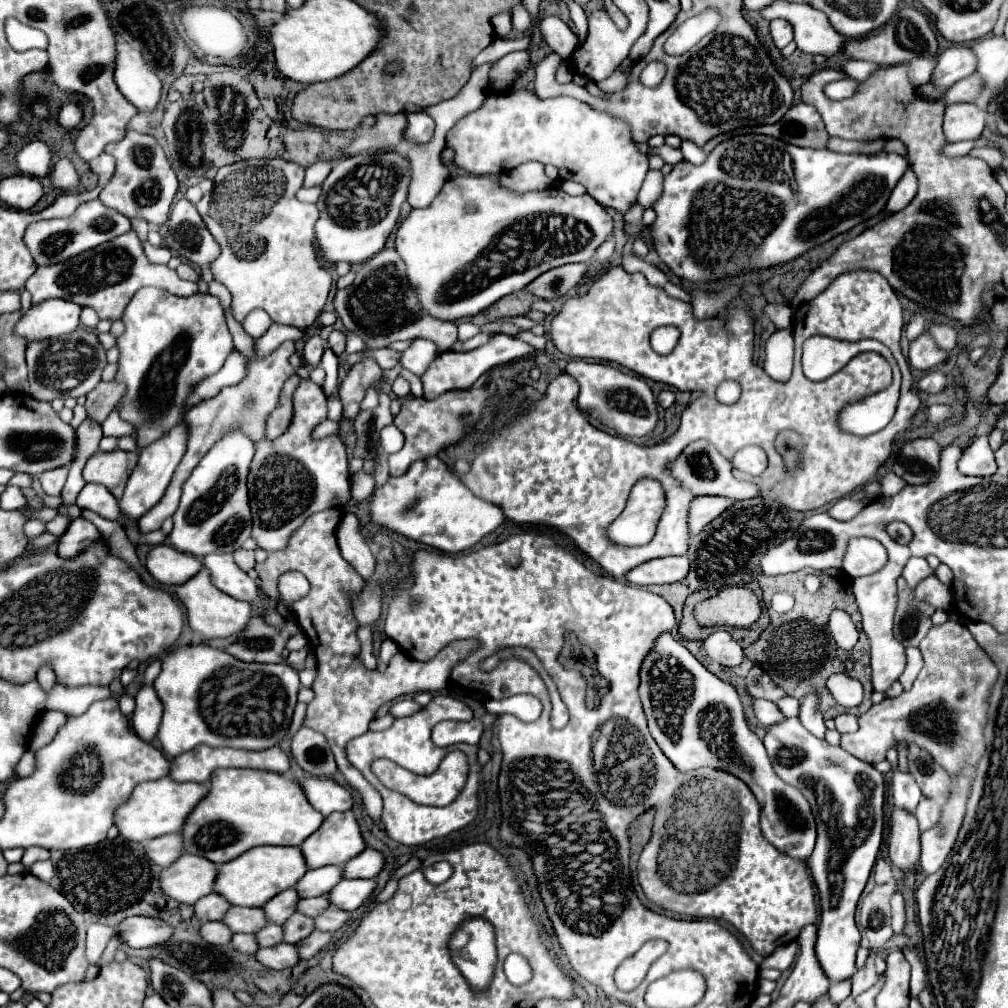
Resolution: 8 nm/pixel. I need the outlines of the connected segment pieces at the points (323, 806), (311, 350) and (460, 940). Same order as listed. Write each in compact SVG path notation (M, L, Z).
M302 778L300 786L306 800L324 816L330 812L344 812L352 808L352 796L346 788L328 778Z
M310 336L310 338L306 340L304 354L302 354L304 364L306 364L306 366L318 366L324 348L326 348L326 342L324 342L320 336Z
M472 916L470 920L466 918L456 928L456 932L450 936L448 950L450 950L450 958L452 958L454 966L460 970L460 974L466 978L468 986L474 992L484 992L492 984L498 954L496 954L496 932L488 920L482 920L478 916Z

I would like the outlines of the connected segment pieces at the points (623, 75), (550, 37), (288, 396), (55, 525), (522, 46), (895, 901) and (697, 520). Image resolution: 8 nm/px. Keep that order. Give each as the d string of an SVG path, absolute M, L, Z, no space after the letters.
M626 60L610 78L606 78L604 82L596 82L598 88L602 92L614 92L614 90L620 90L622 86L626 86L626 78L628 78L628 72L632 68L632 60Z
M556 16L542 18L540 24L538 24L538 28L540 28L542 38L548 42L548 46L556 54L560 54L562 58L570 58L574 54L574 50L578 48L576 34L560 18L556 18Z
M290 376L280 392L280 400L278 406L274 408L274 412L270 412L270 416L266 418L266 438L274 440L278 438L282 432L286 432L288 424L290 424L290 416L292 416L292 392L298 386L300 376Z
M58 514L52 522L46 522L46 530L60 538L66 532L66 526L70 526L70 522L72 522L72 518L68 514Z
M524 36L520 40L502 40L502 38L496 38L490 46L486 46L472 62L472 66L480 66L480 64L488 64L488 62L494 62L498 58L502 58L506 52L512 52L512 50L528 50L532 42L532 36Z
M896 891L890 900L892 908L892 929L895 934L901 934L905 925L905 900L900 891Z
M700 496L694 498L690 502L688 508L688 530L690 534L698 534L702 532L702 528L714 520L714 516L720 516L730 504L734 504L734 500L730 498L722 498L722 496Z

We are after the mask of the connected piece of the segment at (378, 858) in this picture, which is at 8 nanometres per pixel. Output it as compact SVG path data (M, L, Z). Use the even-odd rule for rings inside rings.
M366 848L354 860L346 862L344 878L374 878L384 866L384 856L378 850Z

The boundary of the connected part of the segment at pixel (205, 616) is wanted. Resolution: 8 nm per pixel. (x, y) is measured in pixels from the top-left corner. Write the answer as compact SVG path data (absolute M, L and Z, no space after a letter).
M202 568L196 576L192 576L186 584L168 586L172 594L178 596L178 600L184 604L188 612L188 624L196 634L202 634L202 638L228 638L232 634L238 634L246 622L248 622L248 604L234 600L232 596L226 596L224 592L218 592L214 584L210 584L210 572Z

